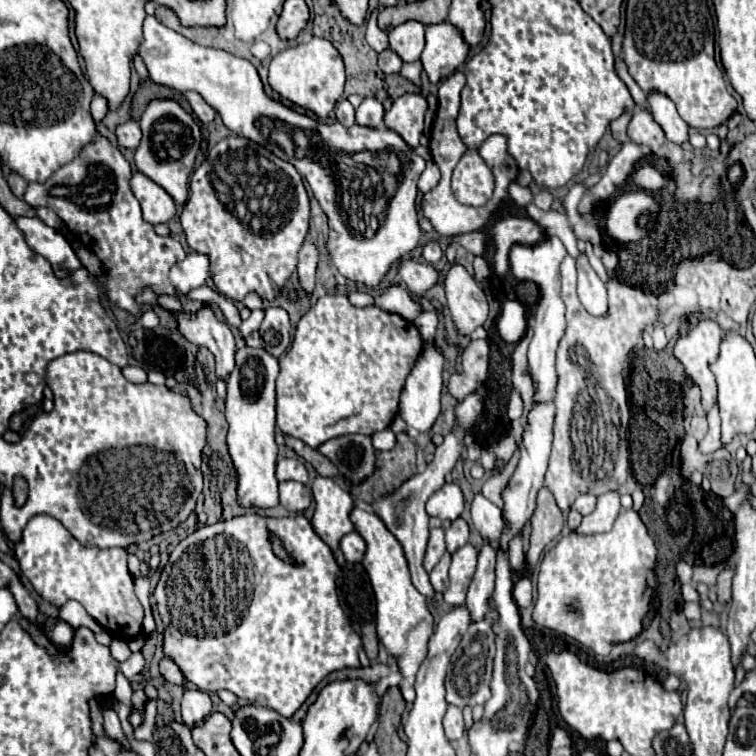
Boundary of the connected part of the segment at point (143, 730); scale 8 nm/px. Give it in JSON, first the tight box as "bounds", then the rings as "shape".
{"bounds":[135,707,157,739],"shape":[[[145,707],[143,711],[143,723],[135,729],[135,737],[137,739],[153,739],[153,733],[155,733],[155,719],[157,717],[157,711],[155,707]]]}

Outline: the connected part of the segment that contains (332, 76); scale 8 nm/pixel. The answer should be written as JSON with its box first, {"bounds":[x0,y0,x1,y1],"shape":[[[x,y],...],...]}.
{"bounds":[269,37,345,119],"shape":[[[313,37],[309,43],[289,47],[273,57],[269,65],[269,85],[283,99],[303,109],[309,109],[321,119],[325,119],[333,111],[337,99],[343,95],[345,85],[343,59],[339,59],[339,51],[335,51],[335,47],[327,43],[327,39]]]}

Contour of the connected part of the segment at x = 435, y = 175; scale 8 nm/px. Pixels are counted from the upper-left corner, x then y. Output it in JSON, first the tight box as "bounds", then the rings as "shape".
{"bounds":[417,161,441,193],"shape":[[[429,161],[429,163],[427,163],[427,169],[423,171],[423,175],[419,177],[419,183],[417,183],[419,191],[421,191],[421,193],[431,191],[431,189],[433,189],[433,187],[439,183],[439,177],[441,177],[439,167],[437,167],[433,161]]]}

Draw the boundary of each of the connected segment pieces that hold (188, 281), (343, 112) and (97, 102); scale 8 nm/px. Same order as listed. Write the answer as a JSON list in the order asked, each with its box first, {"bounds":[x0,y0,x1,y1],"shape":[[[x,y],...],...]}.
[{"bounds":[169,253,209,293],"shape":[[[189,253],[181,263],[171,267],[169,277],[177,291],[189,293],[191,289],[201,287],[209,277],[209,259],[201,253]]]},{"bounds":[335,99,355,127],"shape":[[[343,99],[343,101],[337,103],[335,115],[337,115],[337,121],[343,123],[345,127],[355,125],[355,109],[353,109],[353,105],[351,105],[347,99]]]},{"bounds":[91,95,107,123],"shape":[[[95,95],[91,101],[91,115],[95,119],[95,123],[99,123],[107,113],[107,99],[101,95]]]}]

